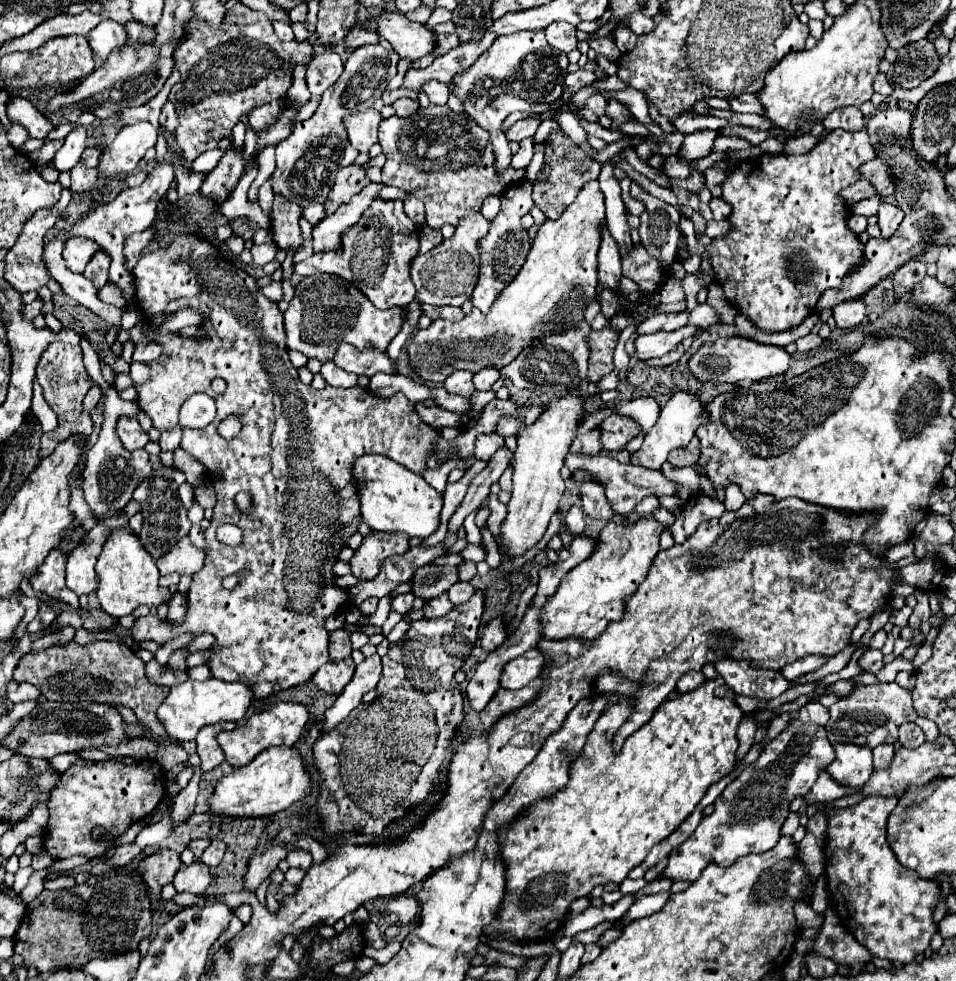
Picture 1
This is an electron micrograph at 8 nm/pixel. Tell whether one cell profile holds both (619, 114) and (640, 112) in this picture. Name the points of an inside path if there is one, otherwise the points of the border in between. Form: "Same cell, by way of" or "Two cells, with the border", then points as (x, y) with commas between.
Two cells, with the border (606, 102), (614, 98), (615, 100), (621, 102), (621, 104), (625, 104), (625, 106), (627, 106), (631, 114), (635, 117), (635, 119)

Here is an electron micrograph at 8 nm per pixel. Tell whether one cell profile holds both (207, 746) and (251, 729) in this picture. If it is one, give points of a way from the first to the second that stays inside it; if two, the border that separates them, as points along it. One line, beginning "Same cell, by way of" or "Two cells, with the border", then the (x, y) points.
Two cells, with the border (225, 761), (222, 747), (218, 744), (216, 736), (220, 732), (236, 729), (238, 723)

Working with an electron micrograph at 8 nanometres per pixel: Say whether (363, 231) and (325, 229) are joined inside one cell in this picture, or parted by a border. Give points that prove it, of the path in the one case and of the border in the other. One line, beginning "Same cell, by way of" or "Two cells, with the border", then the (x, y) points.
Two cells, with the border (315, 253), (339, 251), (344, 232), (347, 232), (348, 228), (356, 225), (356, 222), (361, 220), (362, 214), (367, 211), (369, 205), (372, 205)

